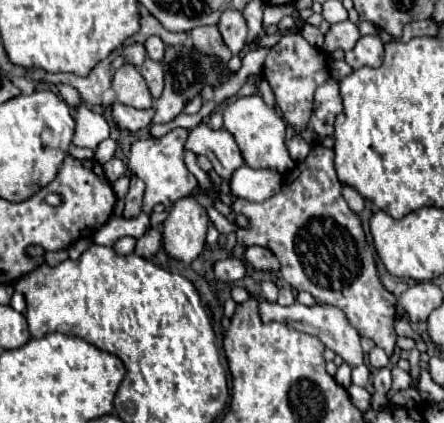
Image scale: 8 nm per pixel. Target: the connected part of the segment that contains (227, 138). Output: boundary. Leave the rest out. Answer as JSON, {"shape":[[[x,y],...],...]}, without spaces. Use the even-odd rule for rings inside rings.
{"shape":[[[199,124],[193,130],[189,130],[189,138],[185,142],[187,150],[193,150],[195,154],[203,154],[211,160],[215,172],[223,178],[229,180],[231,174],[243,166],[243,156],[241,150],[235,142],[235,138],[227,130],[213,130],[209,124]]]}

